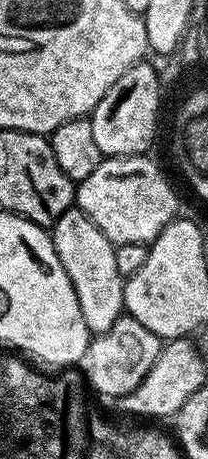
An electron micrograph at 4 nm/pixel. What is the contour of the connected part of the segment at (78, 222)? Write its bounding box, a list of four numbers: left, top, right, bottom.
[50,209,125,335]

